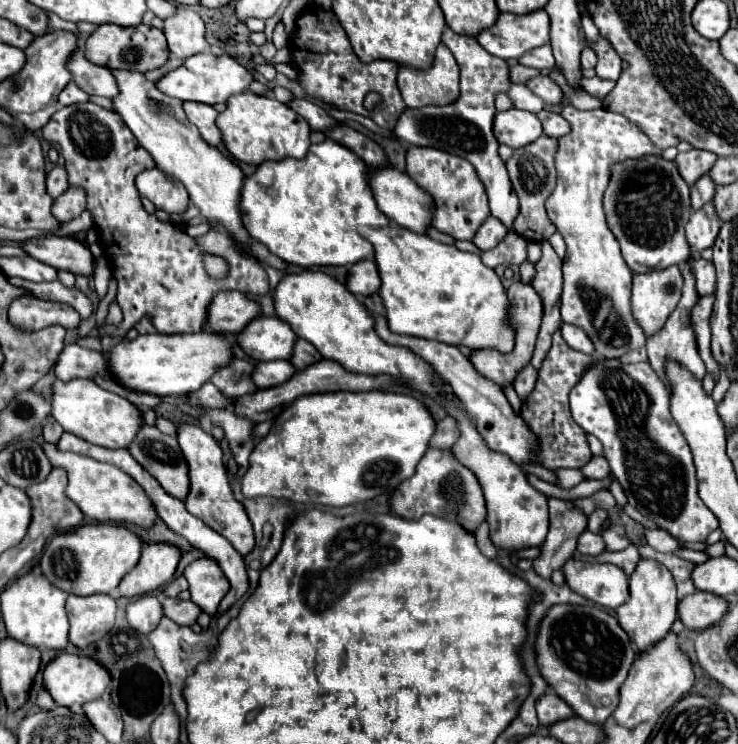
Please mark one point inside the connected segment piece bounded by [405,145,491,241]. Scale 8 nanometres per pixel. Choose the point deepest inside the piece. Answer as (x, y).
(461, 207)

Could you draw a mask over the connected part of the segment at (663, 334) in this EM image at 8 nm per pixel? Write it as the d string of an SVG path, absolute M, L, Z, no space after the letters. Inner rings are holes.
M681 265L681 273L685 277L685 287L683 287L683 297L677 305L677 309L671 313L671 317L667 319L665 327L655 333L651 339L647 339L647 355L649 355L649 365L653 367L653 371L661 377L661 381L665 383L667 391L671 391L671 385L669 385L669 379L667 379L667 373L665 373L665 365L669 361L675 361L679 365L683 365L687 371L691 371L691 375L695 375L695 379L703 381L705 377L705 365L703 361L699 359L699 351L695 349L695 333L691 331L691 323L689 323L689 315L691 315L691 305L697 303L697 291L695 291L695 279L691 275L691 271L687 271L689 267L687 265Z

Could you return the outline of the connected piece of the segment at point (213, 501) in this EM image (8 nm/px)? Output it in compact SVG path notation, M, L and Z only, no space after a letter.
M181 423L177 425L177 441L185 455L185 461L189 465L189 495L185 499L185 507L191 515L203 519L211 529L215 529L219 535L223 535L241 555L247 555L255 547L253 527L245 513L245 507L233 497L233 491L229 487L225 465L223 465L223 451L217 443L217 439L211 433L205 433L199 425Z

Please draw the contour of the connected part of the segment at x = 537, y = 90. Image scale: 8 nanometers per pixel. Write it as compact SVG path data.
M537 75L533 79L529 79L525 83L537 97L541 97L547 105L559 105L563 101L563 91L561 87L551 79L551 77L543 77L543 75Z

